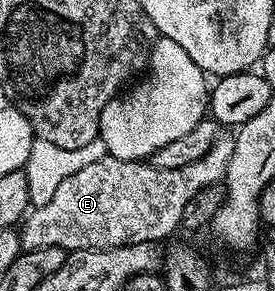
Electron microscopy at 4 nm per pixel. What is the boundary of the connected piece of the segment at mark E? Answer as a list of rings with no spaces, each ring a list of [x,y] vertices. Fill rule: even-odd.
[[[221,136],[215,141],[213,148],[205,156],[201,156],[201,160],[185,164],[185,168],[157,168],[146,161],[126,162],[110,156],[88,164],[81,168],[81,172],[73,172],[73,176],[67,177],[57,187],[57,193],[49,199],[49,204],[36,206],[26,215],[21,226],[23,250],[36,250],[38,246],[56,246],[70,252],[108,250],[142,242],[162,243],[162,238],[167,238],[174,230],[180,229],[185,204],[189,203],[201,188],[226,179],[229,160],[233,160],[234,143],[234,137]]]

